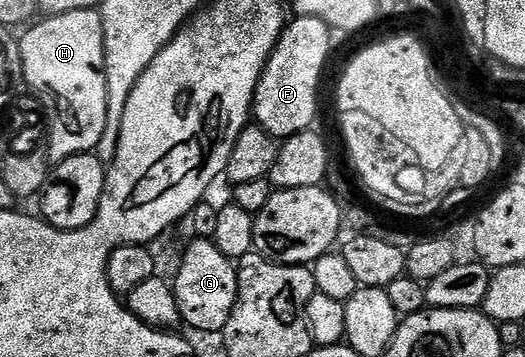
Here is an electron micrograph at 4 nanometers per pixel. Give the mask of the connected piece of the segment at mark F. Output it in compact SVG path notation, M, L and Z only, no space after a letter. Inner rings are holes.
M297 16L290 19L281 31L277 48L271 54L261 75L253 99L252 119L267 134L284 142L289 137L308 132L317 116L317 87L321 84L321 71L329 60L329 25L318 16Z

